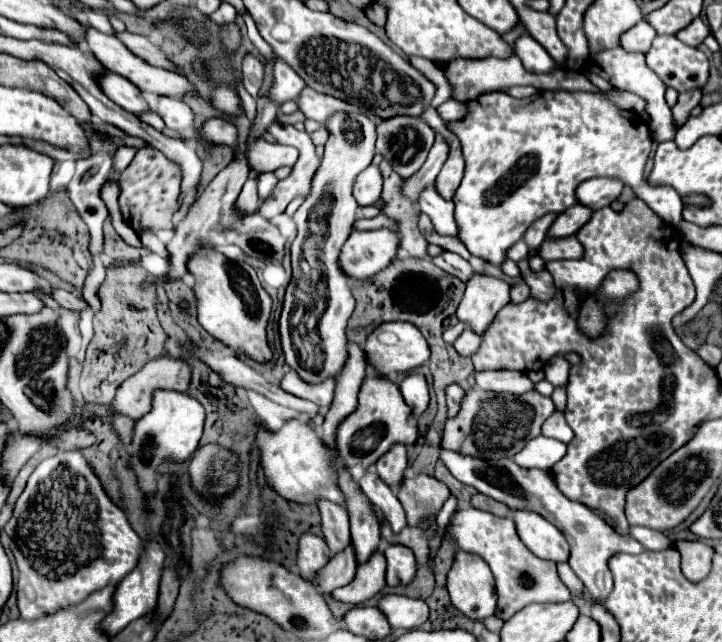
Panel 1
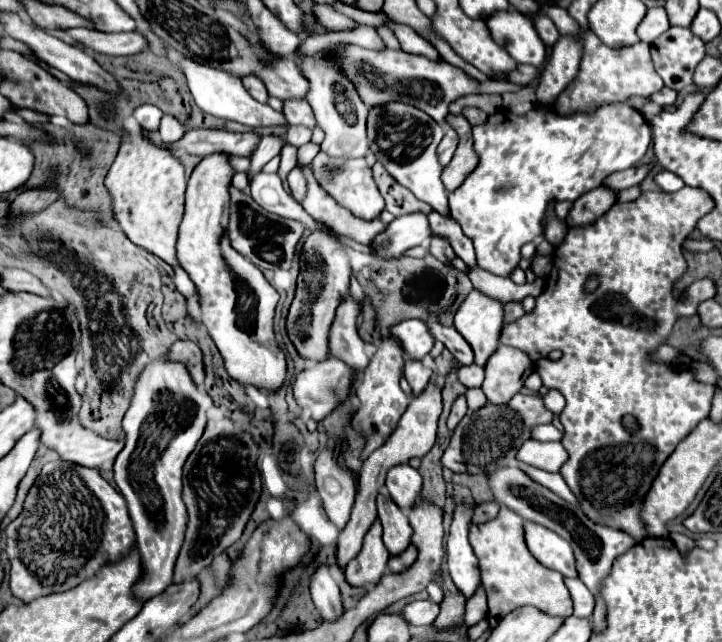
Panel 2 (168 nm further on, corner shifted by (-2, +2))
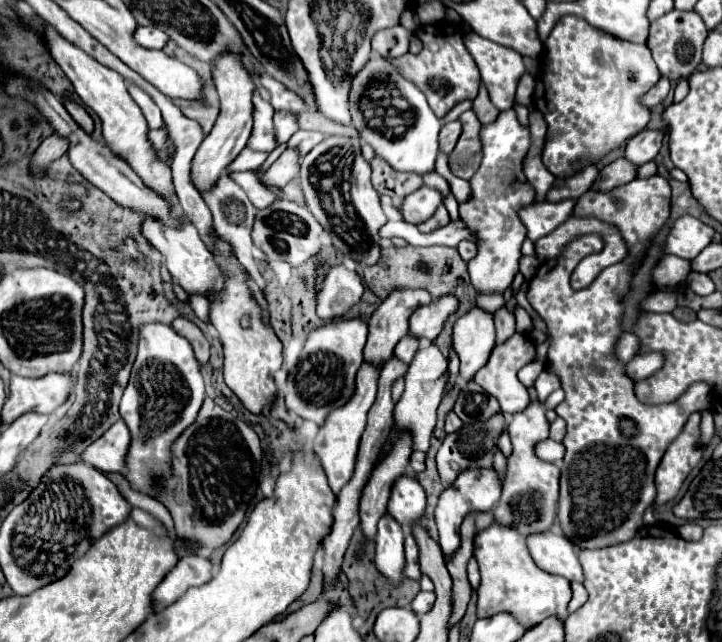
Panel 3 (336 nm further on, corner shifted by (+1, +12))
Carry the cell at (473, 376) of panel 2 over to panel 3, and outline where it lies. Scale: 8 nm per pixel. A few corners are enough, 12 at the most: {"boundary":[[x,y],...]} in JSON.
{"boundary":[[435,342],[417,350],[395,404],[395,430],[429,450],[447,380]]}

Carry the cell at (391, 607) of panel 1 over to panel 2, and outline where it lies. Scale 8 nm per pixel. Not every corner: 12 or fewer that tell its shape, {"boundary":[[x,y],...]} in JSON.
{"boundary":[[424,600],[404,606],[402,616],[412,626],[428,626],[440,606]]}

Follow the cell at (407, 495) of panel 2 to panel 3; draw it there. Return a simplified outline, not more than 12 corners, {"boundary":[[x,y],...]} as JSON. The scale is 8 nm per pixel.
{"boundary":[[401,476],[387,504],[397,524],[409,528],[425,512],[425,492]]}

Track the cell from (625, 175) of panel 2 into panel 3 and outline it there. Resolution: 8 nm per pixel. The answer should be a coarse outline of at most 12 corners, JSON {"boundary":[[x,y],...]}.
{"boundary":[[643,130],[627,142],[627,160],[653,160],[663,144],[661,130]]}

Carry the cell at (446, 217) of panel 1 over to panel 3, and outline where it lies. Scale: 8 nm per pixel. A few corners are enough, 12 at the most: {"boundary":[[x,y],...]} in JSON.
{"boundary":[[387,58],[353,76],[349,112],[395,170],[435,168],[441,122]]}

